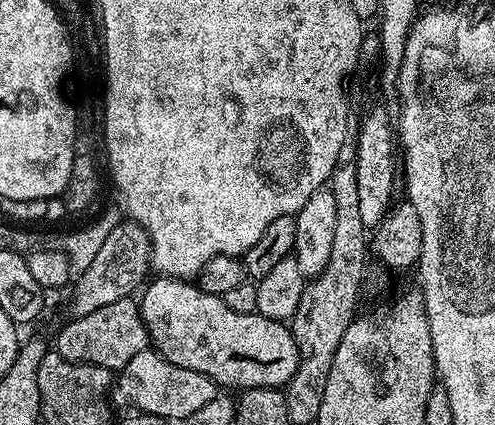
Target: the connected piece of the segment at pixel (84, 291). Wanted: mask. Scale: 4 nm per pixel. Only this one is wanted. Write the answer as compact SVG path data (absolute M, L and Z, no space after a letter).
M135 221L120 222L111 230L90 267L75 280L76 292L72 295L71 314L86 317L86 313L94 313L94 309L102 309L102 305L114 305L114 301L129 298L133 294L132 290L136 286L139 288L149 278L151 262L152 242L143 225Z

